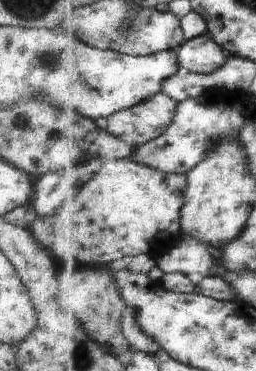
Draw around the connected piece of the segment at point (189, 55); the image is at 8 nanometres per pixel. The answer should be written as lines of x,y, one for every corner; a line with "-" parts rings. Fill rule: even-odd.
209,34
186,41
178,49
182,69
204,74
214,74
226,66
228,52

